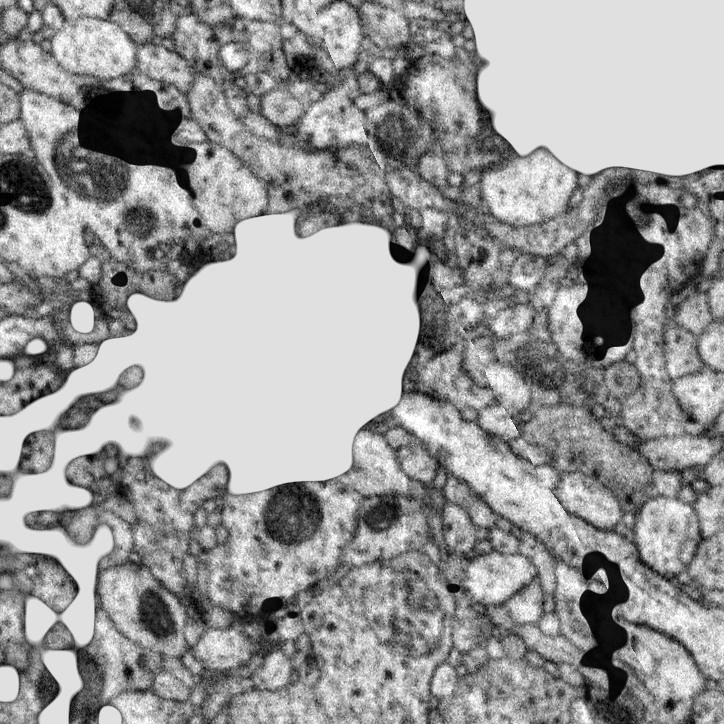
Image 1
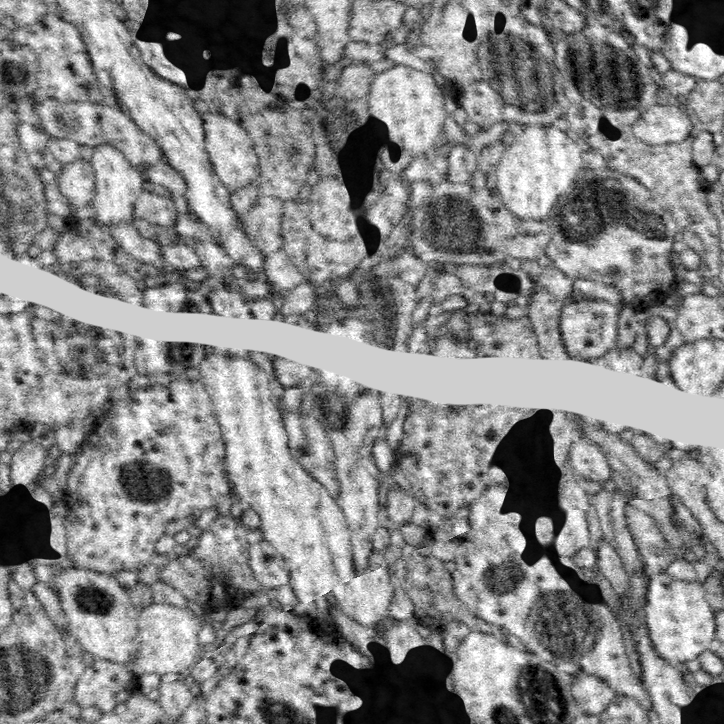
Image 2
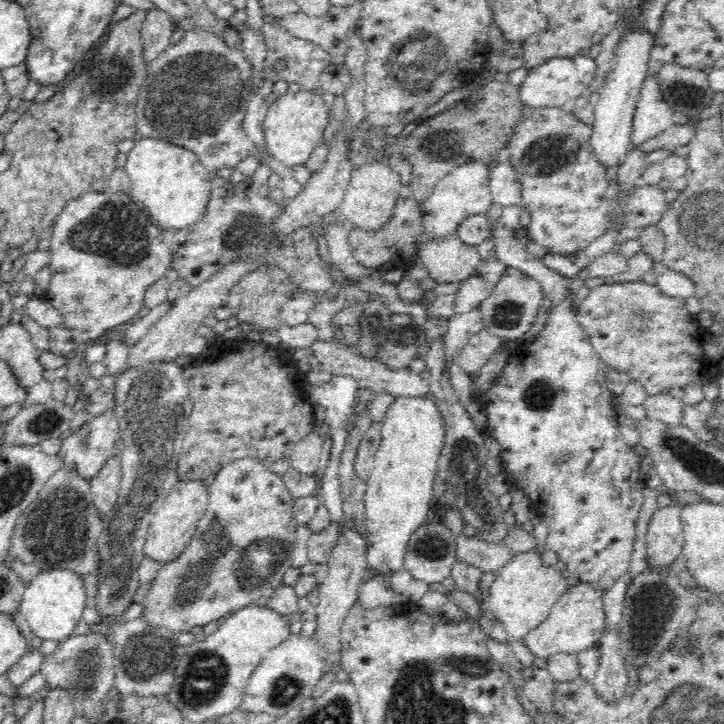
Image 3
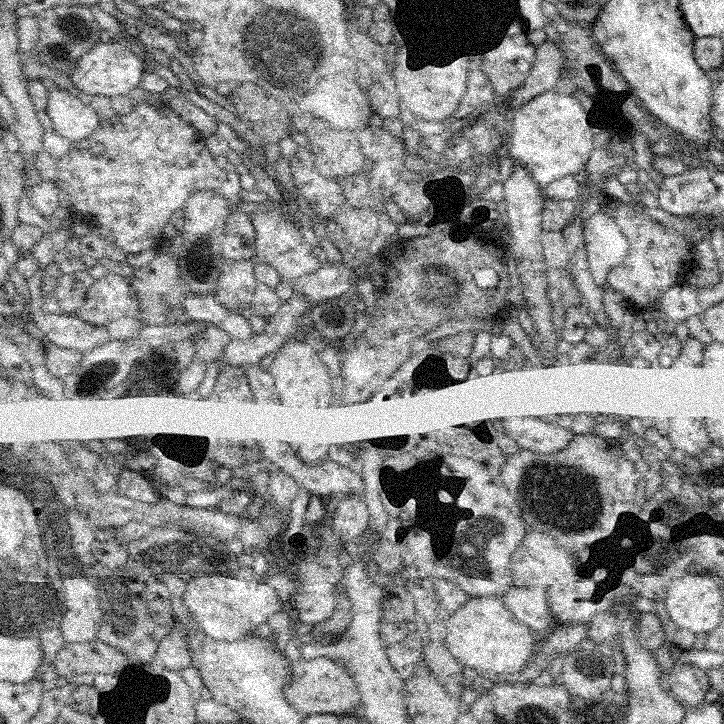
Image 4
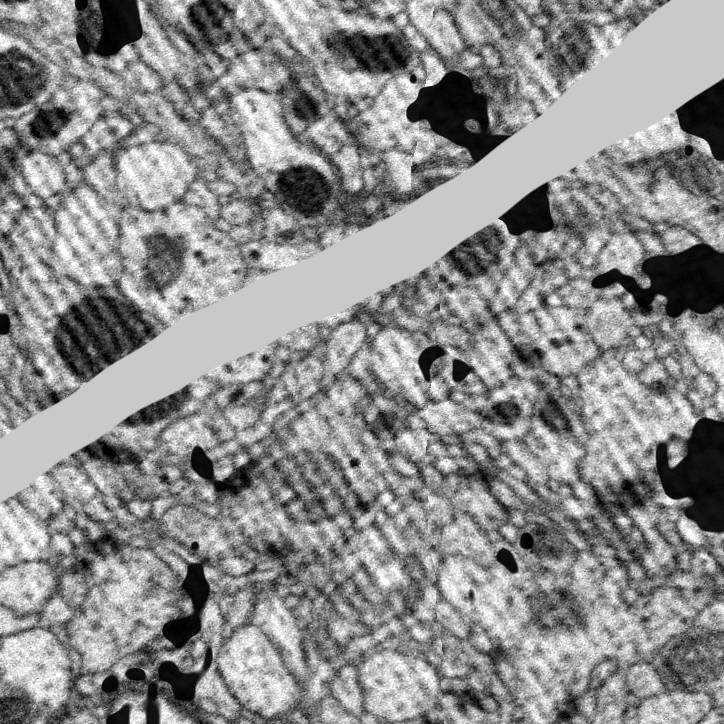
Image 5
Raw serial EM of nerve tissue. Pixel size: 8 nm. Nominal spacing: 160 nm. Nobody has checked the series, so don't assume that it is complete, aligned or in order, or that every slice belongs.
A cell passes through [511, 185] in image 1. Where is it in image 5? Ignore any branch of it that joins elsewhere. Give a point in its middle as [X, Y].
[250, 668]

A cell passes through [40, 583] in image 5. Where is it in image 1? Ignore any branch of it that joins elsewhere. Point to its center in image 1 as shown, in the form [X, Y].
[332, 37]

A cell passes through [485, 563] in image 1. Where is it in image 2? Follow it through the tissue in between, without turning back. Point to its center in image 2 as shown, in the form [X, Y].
[118, 185]

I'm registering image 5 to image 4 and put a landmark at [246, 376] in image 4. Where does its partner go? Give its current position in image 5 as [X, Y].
[455, 306]

